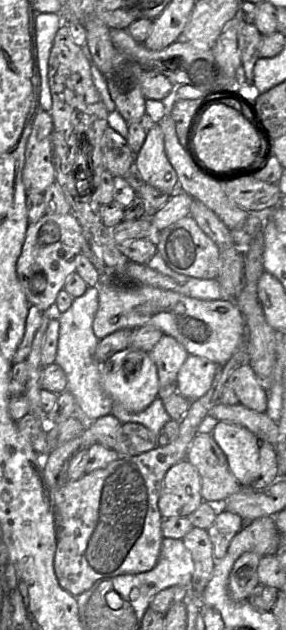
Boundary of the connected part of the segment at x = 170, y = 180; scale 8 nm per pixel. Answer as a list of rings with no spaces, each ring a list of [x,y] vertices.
[[[159,123],[148,125],[146,139],[135,155],[135,167],[146,184],[168,195],[178,191],[177,173],[166,155]]]

